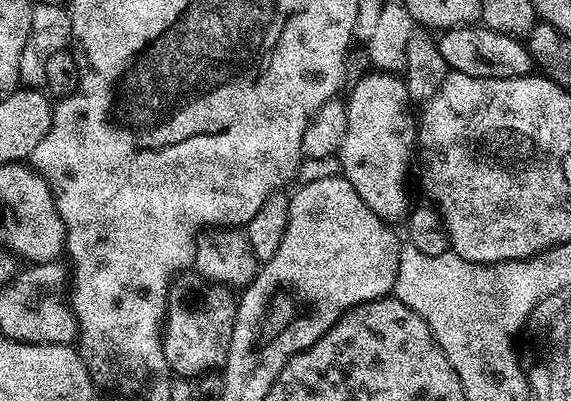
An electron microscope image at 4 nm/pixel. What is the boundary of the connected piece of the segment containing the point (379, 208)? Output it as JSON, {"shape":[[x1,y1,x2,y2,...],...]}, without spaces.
{"shape":[[371,71,368,77,363,77,351,89,351,94,345,97,349,127,345,127,345,143,341,143,337,161,343,164,342,176,353,183,353,191,361,195,361,199,378,215,383,222,406,218,409,212,407,205,407,164,412,164,413,150,417,145,417,117,411,109,413,103,407,94,407,88,402,76,382,71]]}

